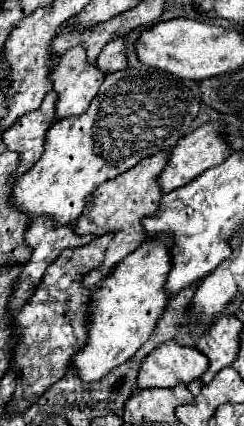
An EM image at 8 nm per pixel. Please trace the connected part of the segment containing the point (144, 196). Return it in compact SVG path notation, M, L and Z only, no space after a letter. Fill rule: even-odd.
M168 152L144 158L142 162L138 162L138 166L128 170L126 174L120 174L118 178L98 186L94 198L86 204L86 210L82 212L82 218L78 218L78 222L74 224L76 234L102 236L106 232L114 232L114 238L110 240L104 264L98 270L92 270L90 274L84 276L84 284L88 288L98 286L98 282L112 270L112 266L118 260L124 260L130 252L134 252L146 240L146 230L142 230L142 218L148 218L158 210L158 202L162 198L158 176L164 170L166 162L168 162Z

